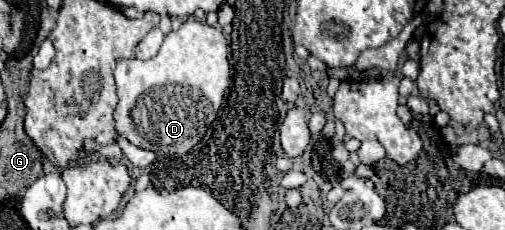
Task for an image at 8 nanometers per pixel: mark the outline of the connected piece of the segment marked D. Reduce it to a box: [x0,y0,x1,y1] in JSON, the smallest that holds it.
[114,18,232,156]

